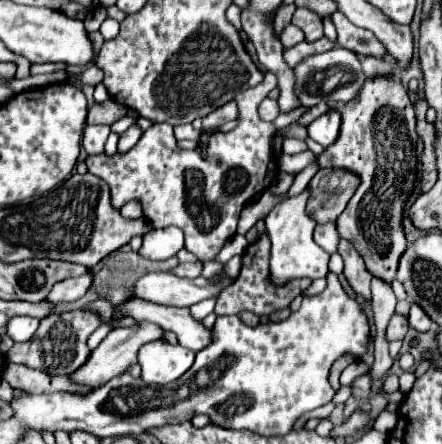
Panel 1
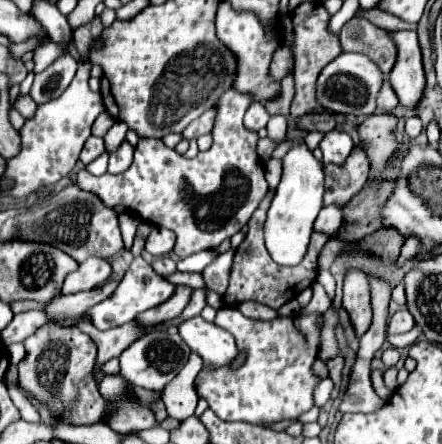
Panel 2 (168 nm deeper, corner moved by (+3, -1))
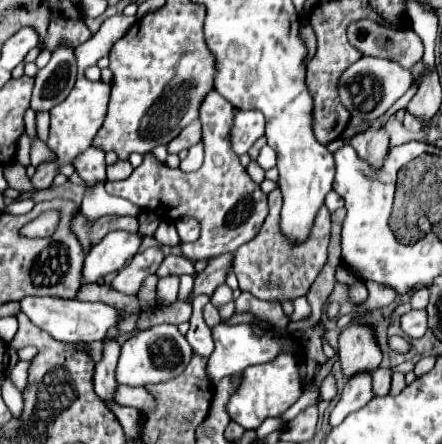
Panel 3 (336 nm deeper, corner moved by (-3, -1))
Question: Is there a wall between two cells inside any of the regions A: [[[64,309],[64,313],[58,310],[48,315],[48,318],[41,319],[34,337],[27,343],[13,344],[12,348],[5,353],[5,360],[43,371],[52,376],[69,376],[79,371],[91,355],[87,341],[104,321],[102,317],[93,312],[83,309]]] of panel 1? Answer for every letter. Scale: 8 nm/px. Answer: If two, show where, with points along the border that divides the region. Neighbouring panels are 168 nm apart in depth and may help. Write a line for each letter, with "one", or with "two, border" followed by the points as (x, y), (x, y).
A: one

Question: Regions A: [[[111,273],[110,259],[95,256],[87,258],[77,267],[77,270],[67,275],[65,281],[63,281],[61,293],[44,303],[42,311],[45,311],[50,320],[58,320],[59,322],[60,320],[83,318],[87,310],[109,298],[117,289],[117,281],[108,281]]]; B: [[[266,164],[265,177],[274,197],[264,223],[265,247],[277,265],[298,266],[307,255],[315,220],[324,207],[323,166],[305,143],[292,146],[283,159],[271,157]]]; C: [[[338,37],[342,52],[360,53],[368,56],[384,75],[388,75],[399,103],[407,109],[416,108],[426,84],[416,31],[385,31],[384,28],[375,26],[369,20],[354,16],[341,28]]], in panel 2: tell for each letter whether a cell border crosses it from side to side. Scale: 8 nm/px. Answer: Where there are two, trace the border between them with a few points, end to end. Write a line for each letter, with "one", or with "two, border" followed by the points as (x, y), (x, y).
A: two, border (107, 281), (91, 289), (68, 294), (61, 293)
B: two, border (282, 159), (280, 180), (274, 190)
C: two, border (388, 31), (387, 34), (393, 41), (396, 49), (396, 56), (388, 75)

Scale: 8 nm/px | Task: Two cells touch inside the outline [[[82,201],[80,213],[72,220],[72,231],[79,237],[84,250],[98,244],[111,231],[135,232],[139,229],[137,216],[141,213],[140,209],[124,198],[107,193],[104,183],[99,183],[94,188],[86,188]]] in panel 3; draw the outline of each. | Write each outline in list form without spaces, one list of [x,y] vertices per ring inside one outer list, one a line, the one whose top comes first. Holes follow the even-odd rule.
[[[99,183],[94,188],[86,188],[82,201],[80,213],[87,217],[90,223],[94,223],[94,221],[105,215],[124,214],[138,216],[141,213],[135,204],[107,193],[104,183]]]
[[[82,213],[75,215],[72,220],[72,231],[79,237],[84,250],[98,244],[111,231],[135,232],[139,229],[136,215],[105,215],[90,223]]]

